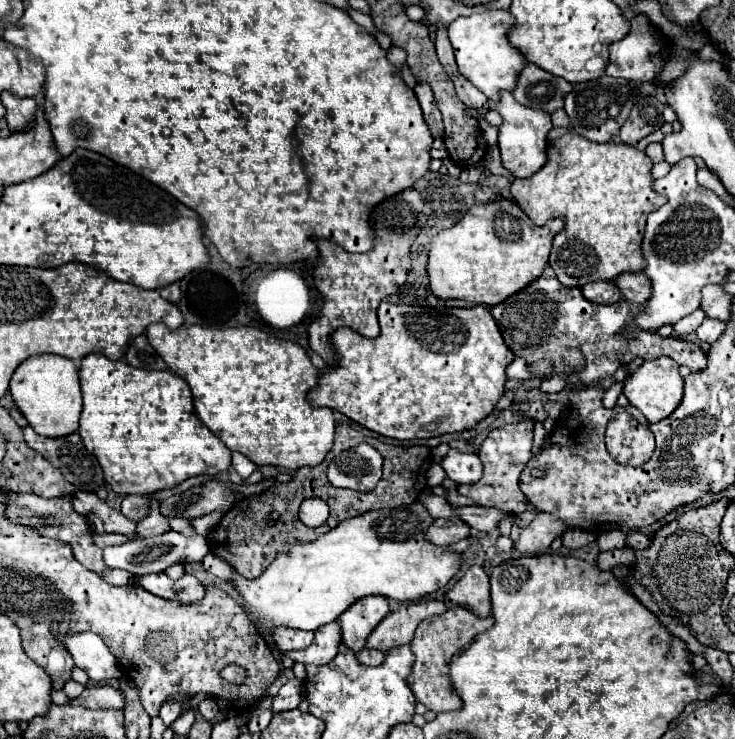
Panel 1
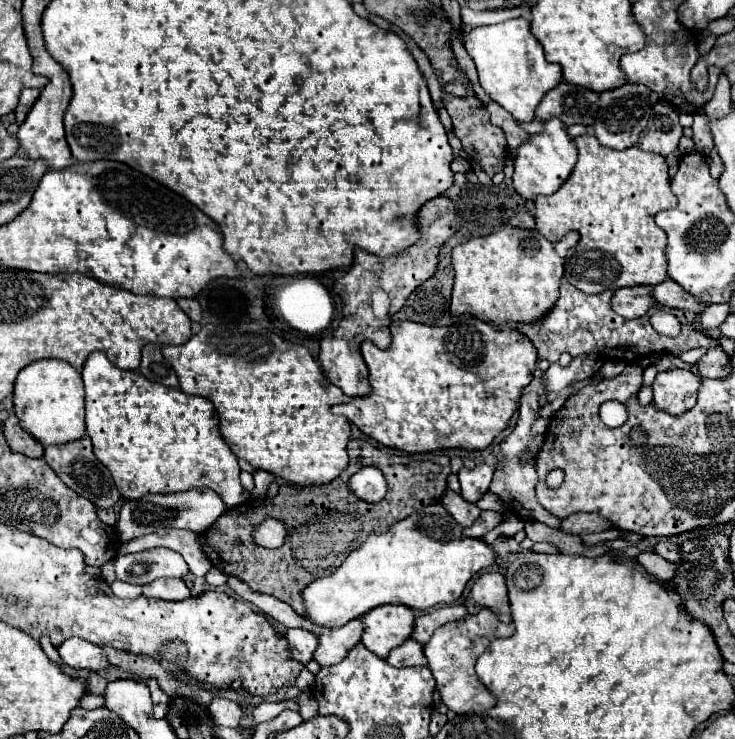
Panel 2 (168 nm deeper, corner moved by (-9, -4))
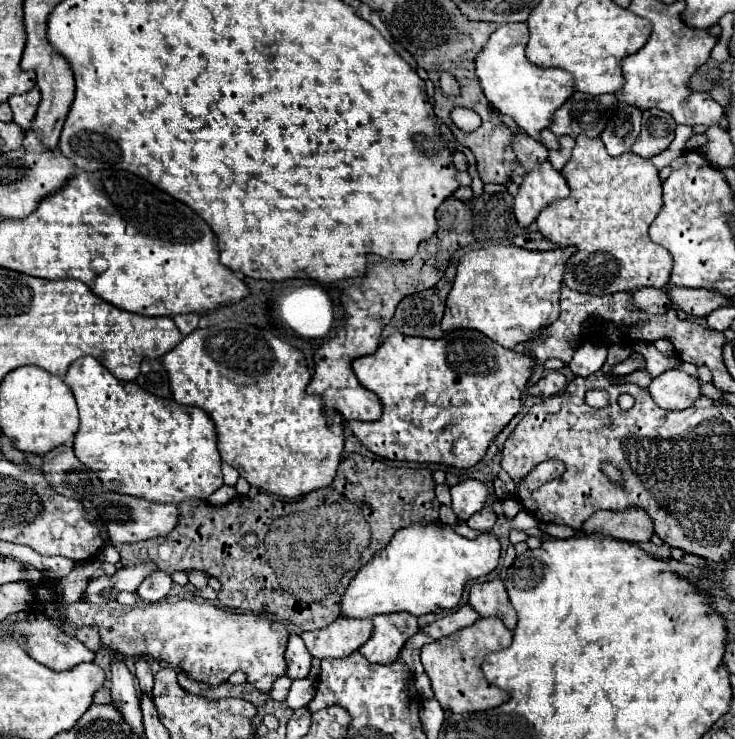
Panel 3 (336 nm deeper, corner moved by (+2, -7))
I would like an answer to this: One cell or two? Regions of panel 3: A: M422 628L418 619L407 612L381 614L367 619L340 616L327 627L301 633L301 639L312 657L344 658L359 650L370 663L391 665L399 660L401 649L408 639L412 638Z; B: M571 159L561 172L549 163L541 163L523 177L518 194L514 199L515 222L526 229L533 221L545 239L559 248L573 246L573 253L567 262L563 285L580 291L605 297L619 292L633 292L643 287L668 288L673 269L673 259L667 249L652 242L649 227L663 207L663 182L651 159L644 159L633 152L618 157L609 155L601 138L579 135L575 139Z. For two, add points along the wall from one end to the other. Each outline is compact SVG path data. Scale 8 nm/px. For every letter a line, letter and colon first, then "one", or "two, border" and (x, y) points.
A: two, border (371, 618), (373, 626), (371, 634), (359, 649)
B: two, border (561, 172), (569, 188), (569, 194), (546, 206), (537, 215), (535, 220)

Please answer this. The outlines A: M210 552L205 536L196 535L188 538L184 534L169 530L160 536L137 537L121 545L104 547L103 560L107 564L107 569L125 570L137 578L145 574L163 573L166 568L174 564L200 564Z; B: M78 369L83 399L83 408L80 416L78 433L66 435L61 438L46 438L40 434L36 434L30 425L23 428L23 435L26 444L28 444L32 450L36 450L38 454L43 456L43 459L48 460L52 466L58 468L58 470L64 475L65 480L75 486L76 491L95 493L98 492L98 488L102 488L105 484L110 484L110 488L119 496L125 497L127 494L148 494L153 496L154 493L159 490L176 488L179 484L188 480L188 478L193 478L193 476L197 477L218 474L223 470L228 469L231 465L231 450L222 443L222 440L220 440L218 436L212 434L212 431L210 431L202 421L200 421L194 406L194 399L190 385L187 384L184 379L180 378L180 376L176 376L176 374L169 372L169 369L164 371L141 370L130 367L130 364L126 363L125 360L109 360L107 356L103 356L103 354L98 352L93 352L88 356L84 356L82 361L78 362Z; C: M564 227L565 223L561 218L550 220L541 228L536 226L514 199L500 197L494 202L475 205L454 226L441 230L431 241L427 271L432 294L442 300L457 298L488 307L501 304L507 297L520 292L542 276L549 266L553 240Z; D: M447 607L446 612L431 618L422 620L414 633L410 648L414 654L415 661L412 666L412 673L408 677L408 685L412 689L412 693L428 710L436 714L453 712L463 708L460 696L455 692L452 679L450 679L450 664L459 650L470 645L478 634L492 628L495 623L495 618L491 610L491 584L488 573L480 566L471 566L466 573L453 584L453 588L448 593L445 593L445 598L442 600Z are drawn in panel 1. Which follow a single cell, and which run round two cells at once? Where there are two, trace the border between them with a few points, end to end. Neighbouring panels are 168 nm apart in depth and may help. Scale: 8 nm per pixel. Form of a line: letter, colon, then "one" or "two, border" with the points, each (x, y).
A: one
B: two, border (78, 433), (83, 446), (95, 458), (101, 468), (103, 479), (106, 483)
C: one
D: two, border (447, 609), (461, 605), (479, 617), (491, 615)

